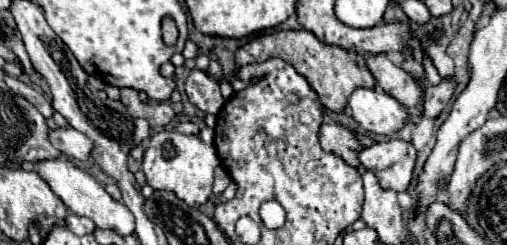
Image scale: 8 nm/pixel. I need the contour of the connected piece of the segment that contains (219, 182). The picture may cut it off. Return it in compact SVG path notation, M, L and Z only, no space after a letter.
M217 166L217 170L215 170L213 194L215 194L215 196L221 196L223 190L225 190L229 184L231 184L231 176L229 176L229 172L225 170L225 166Z

